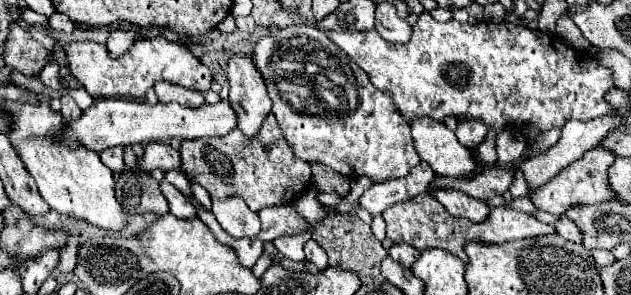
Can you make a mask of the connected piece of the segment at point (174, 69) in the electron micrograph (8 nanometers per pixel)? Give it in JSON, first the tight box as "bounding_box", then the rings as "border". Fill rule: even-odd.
{"bounding_box":[62,37,212,99],"border":[[[156,37],[156,39],[144,39],[136,41],[124,55],[112,59],[106,51],[106,45],[98,43],[66,43],[62,45],[68,61],[70,61],[70,71],[72,75],[86,87],[86,91],[96,99],[96,97],[132,97],[132,99],[142,99],[144,93],[154,85],[156,79],[170,81],[174,85],[182,85],[186,89],[194,89],[200,93],[206,93],[212,83],[212,71],[202,65],[190,49],[186,49],[180,43],[172,43],[166,37]]]}

